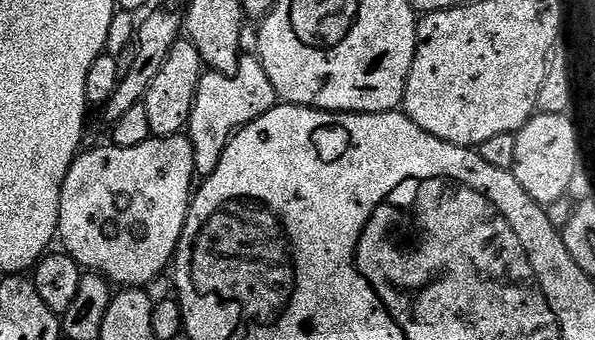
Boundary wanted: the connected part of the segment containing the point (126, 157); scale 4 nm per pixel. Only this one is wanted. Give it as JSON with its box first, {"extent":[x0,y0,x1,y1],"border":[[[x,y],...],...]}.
{"extent":[57,136,196,288],"border":[[[175,136],[172,138],[150,137],[144,144],[136,144],[136,148],[120,148],[113,144],[98,146],[95,150],[87,149],[79,153],[70,166],[68,176],[64,180],[64,188],[60,202],[60,216],[58,217],[57,237],[62,238],[61,249],[69,254],[79,266],[87,271],[101,274],[103,278],[122,288],[146,288],[149,282],[154,282],[162,273],[167,273],[168,267],[174,261],[174,255],[178,253],[178,242],[184,232],[186,217],[190,211],[190,199],[192,191],[196,186],[196,175],[194,171],[194,150],[193,144],[186,136]]]}

